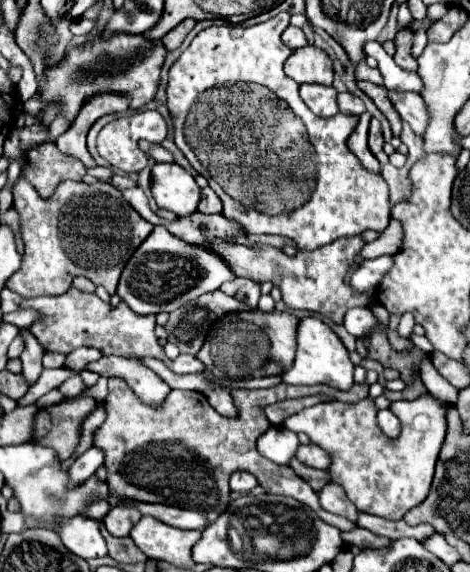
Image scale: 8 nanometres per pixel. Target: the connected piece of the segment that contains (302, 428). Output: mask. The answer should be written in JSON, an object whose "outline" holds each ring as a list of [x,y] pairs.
{"outline":[[[430,394],[416,400],[392,402],[390,410],[402,426],[398,438],[380,434],[376,424],[378,408],[370,398],[364,398],[358,404],[320,402],[286,418],[284,426],[292,432],[308,434],[314,444],[328,450],[332,456],[332,482],[346,488],[346,494],[360,512],[400,520],[430,492],[434,464],[446,436],[446,406],[448,404]]]}

